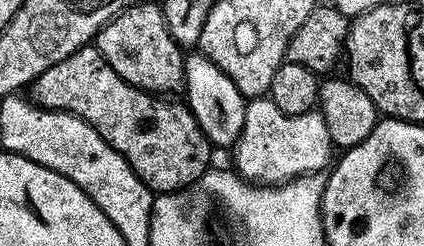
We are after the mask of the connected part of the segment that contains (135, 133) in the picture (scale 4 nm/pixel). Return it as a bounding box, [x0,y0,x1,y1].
[28,46,211,194]

